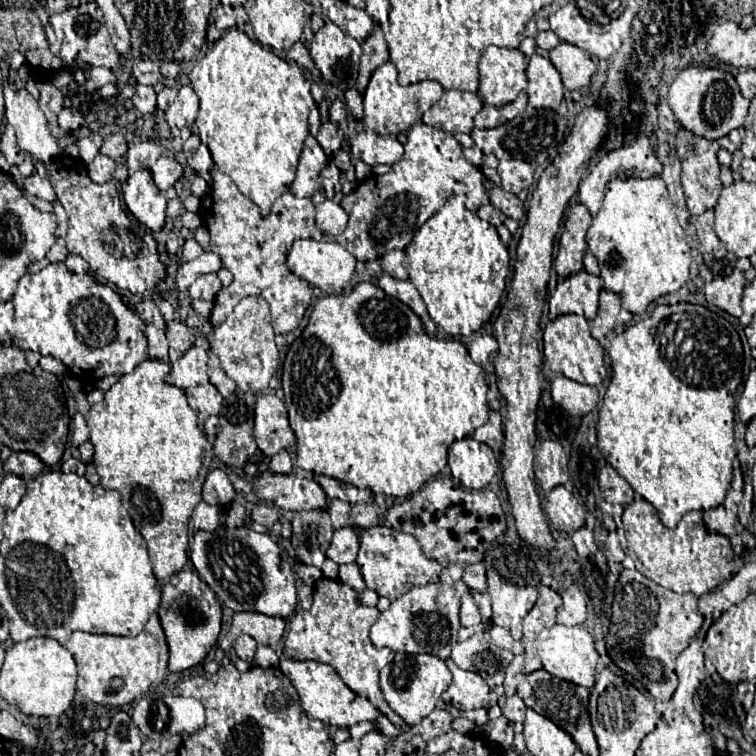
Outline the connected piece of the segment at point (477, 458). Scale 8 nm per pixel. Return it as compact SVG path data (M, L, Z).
M466 437L454 441L448 449L448 467L466 489L482 489L494 479L496 457L488 445Z

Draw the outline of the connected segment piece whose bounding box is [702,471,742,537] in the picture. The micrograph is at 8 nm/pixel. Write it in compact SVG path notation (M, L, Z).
M736 471L736 477L732 481L732 491L728 491L728 497L724 499L724 503L718 509L704 511L702 519L710 533L724 535L724 537L734 535L734 523L736 523L738 515L732 515L732 513L736 513L736 503L742 499L740 491L742 491L742 479L740 479L740 473Z

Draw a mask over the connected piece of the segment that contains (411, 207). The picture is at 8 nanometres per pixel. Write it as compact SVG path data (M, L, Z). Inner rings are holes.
M416 123L408 131L408 141L404 145L404 155L400 157L400 161L396 161L388 173L368 177L364 183L360 183L358 189L354 189L350 195L346 195L342 199L342 209L348 215L348 227L338 237L338 243L344 249L348 249L348 253L354 255L358 261L374 261L374 259L380 259L386 251L406 249L406 245L412 241L412 235L444 205L444 201L448 197L464 195L468 199L466 209L472 213L480 205L490 203L486 189L482 185L482 179L484 179L484 175L474 165L464 161L462 147L454 135L434 129L434 127L428 127L424 123Z

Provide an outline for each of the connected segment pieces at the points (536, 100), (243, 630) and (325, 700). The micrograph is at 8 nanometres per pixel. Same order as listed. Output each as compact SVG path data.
M530 55L528 57L528 67L526 67L526 95L528 95L528 105L530 107L546 107L546 109L558 109L562 101L562 85L560 77L550 65L546 57L540 55Z
M240 611L234 613L230 633L232 637L250 635L258 645L276 645L284 633L284 621L256 611Z
M282 659L280 669L292 681L292 685L298 689L302 709L310 719L318 719L330 727L350 729L360 721L374 721L380 715L378 709L366 697L360 697L354 691L350 691L330 665L316 663L316 661Z

